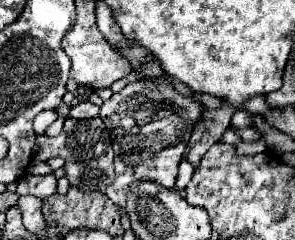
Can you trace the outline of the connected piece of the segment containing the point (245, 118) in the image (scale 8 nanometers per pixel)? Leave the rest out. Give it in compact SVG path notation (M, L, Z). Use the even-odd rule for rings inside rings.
M243 109L237 111L231 119L231 125L233 128L253 126L252 114Z

